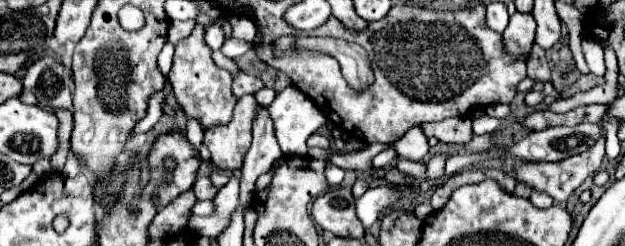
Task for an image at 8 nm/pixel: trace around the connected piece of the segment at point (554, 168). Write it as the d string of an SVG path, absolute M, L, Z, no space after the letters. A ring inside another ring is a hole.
M605 122L599 124L601 126L601 136L599 136L599 142L595 142L595 146L591 146L591 150L583 152L583 154L577 154L577 156L571 156L571 158L565 158L561 162L553 162L549 166L543 166L543 164L535 164L535 162L527 162L527 164L521 164L515 168L517 172L517 180L519 182L525 182L529 184L533 190L541 190L541 192L547 192L553 200L557 202L563 202L571 196L571 192L581 186L581 182L599 170L601 166L601 160L605 156Z

